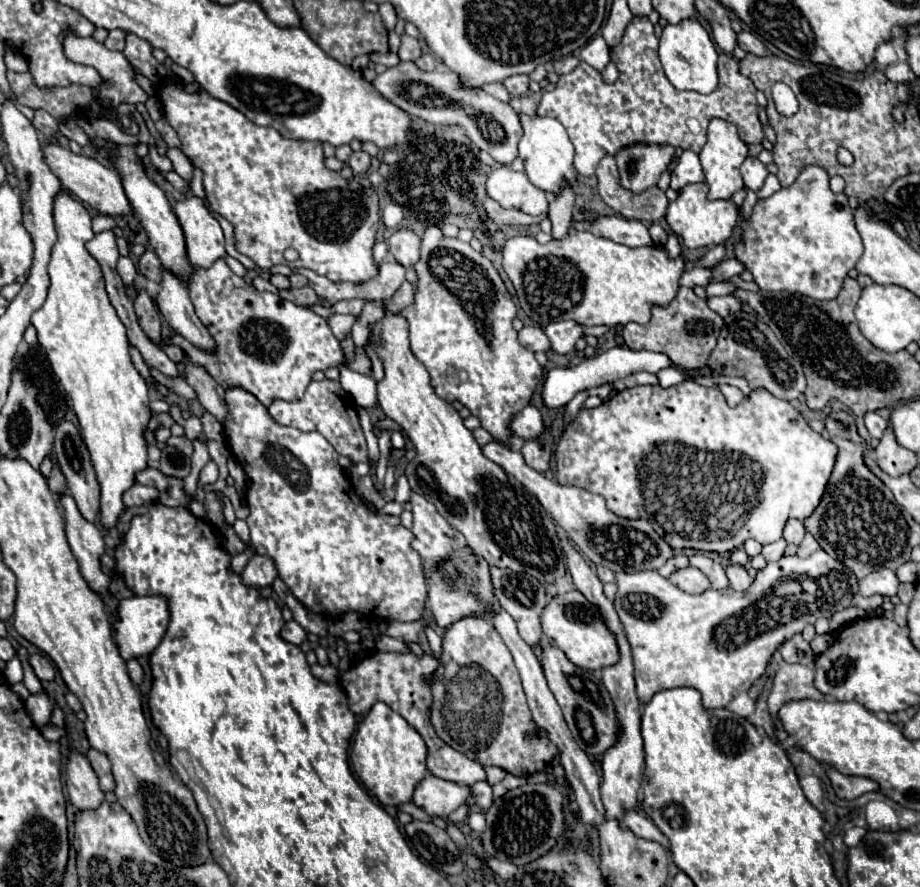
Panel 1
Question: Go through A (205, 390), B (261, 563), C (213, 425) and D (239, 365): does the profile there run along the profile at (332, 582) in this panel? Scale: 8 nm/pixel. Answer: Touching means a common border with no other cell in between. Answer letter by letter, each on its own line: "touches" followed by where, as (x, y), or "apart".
A: touches (227, 406)
B: touches (270, 558)
C: touches (223, 431)
D: touches (250, 393)

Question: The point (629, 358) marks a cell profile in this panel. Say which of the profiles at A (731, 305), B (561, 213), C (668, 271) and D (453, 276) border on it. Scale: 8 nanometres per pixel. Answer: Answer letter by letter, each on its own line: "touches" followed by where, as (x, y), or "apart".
A: apart
B: apart
C: apart
D: touches (543, 377)

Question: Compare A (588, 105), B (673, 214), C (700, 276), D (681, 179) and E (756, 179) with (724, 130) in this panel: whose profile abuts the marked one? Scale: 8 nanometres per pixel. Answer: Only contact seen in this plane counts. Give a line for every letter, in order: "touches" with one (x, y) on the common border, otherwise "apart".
A: touches (728, 121)
B: touches (715, 199)
C: apart
D: touches (702, 168)
E: touches (740, 172)

